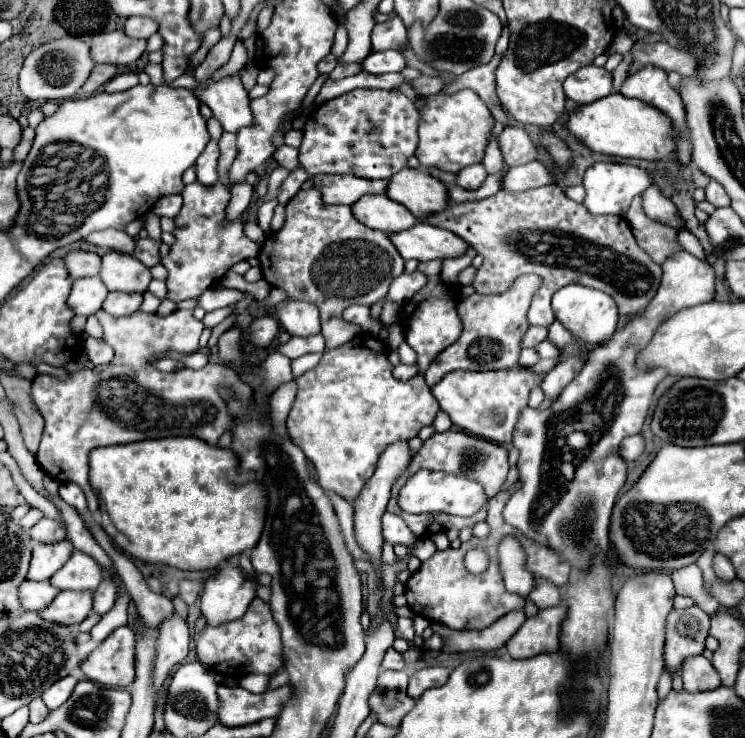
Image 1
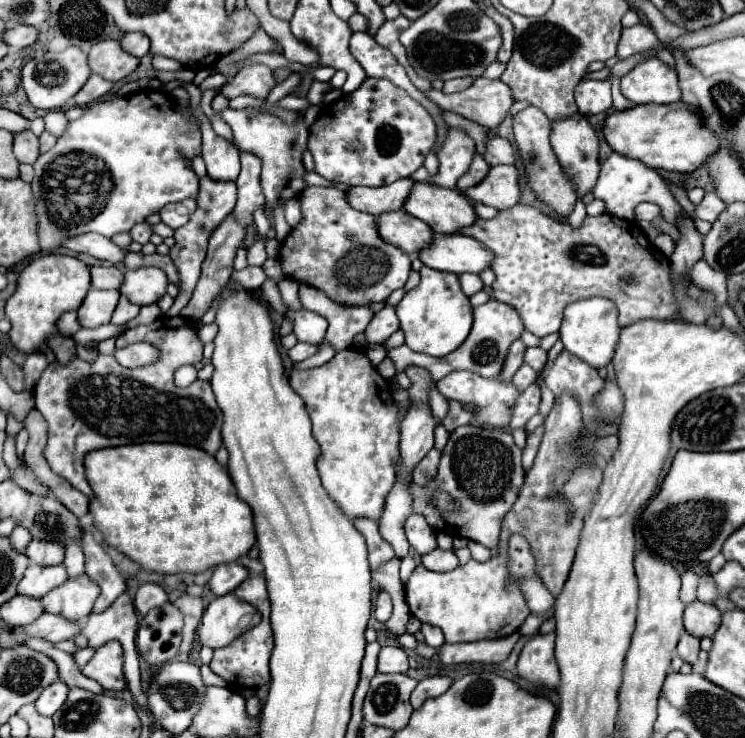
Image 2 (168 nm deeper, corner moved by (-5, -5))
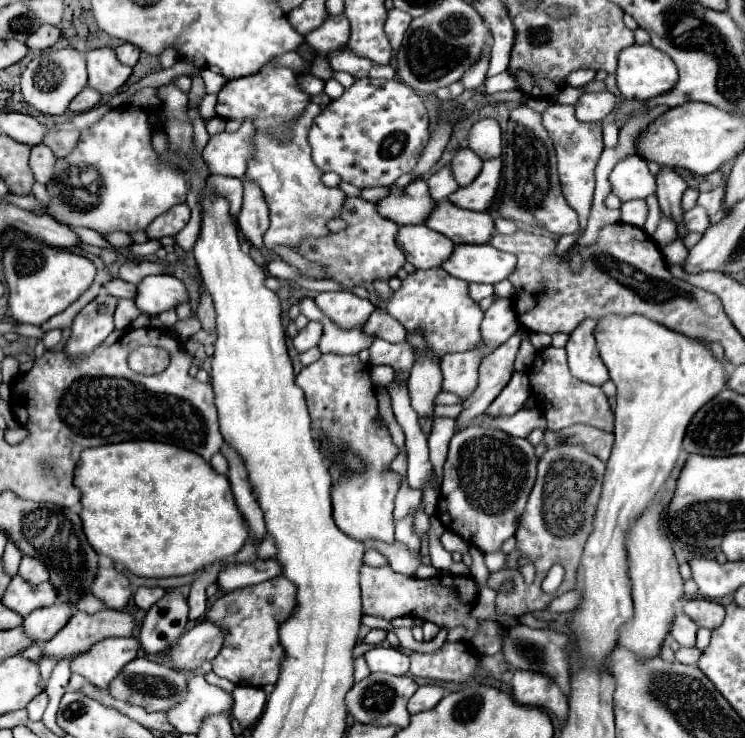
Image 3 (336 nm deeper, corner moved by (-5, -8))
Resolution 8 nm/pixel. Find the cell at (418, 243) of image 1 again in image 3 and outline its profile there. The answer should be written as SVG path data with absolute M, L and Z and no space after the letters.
M465 244L455 246L453 254L441 264L441 268L461 280L467 282L487 282L497 284L505 280L515 268L515 256L507 252L499 252L489 244Z

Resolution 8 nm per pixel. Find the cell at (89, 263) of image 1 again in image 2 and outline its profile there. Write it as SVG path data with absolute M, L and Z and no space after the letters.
M115 265L91 267L91 283L95 289L119 289L123 285L123 271Z

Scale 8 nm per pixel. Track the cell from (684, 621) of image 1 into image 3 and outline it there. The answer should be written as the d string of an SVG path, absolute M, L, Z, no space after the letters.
M695 598L695 600L687 600L683 606L683 612L701 628L707 630L715 630L719 628L719 624L723 622L725 616L725 608L717 602L705 600L705 598Z

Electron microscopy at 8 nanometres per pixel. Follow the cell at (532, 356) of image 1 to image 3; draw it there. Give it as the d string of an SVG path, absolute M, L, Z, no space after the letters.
M515 372L503 392L495 398L495 402L487 408L491 416L511 416L521 410L523 402L531 396L531 382L525 372Z

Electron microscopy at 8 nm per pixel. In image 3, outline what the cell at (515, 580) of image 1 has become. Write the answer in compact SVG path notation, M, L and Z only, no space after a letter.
M567 592L567 594L563 594L563 596L557 596L545 610L547 612L569 612L571 608L575 608L575 604L577 604L577 592Z

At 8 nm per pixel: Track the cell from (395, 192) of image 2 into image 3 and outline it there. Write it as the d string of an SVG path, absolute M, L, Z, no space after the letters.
M415 180L407 186L391 186L389 194L377 202L379 214L387 216L395 224L419 224L423 222L435 202L429 196L427 182L425 180Z

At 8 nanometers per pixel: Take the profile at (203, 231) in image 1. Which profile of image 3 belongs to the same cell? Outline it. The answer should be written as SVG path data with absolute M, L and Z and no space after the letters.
M210 175L207 178L207 188L215 192L217 196L223 196L229 200L229 212L231 216L237 216L243 204L243 186L239 178L227 178L227 176Z

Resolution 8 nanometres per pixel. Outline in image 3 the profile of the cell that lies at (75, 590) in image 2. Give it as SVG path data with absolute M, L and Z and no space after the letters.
M59 602L47 608L39 608L23 620L23 630L29 638L37 642L47 642L59 632L59 628L63 628L63 624L67 624L71 614L73 614L71 602Z

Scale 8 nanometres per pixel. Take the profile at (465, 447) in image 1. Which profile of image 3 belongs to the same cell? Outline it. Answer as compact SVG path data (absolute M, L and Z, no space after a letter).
M467 426L459 428L449 444L449 458L443 466L443 482L437 504L437 518L441 524L459 534L465 542L477 546L483 552L495 552L503 544L503 540L511 538L517 530L517 520L525 510L527 496L535 484L537 474L537 456L527 438L515 438L501 430L483 428L483 426Z

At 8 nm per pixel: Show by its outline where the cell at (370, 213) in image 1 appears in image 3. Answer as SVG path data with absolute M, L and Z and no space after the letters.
M425 224L399 226L395 240L403 248L407 262L423 270L439 266L453 252L453 242L439 232L429 230Z

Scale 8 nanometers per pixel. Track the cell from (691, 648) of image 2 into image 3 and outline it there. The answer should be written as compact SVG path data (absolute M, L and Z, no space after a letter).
M683 612L677 614L673 628L671 628L671 636L683 646L683 648L695 648L695 640L697 640L697 624L685 616Z

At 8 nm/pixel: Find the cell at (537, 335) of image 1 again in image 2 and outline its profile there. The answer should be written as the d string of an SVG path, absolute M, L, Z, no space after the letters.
M517 339L517 341L511 343L509 353L505 357L505 363L503 363L503 369L501 369L501 375L499 375L501 381L511 381L511 377L515 375L515 371L523 365L523 353L525 353L525 349L527 347L523 345L521 339Z

